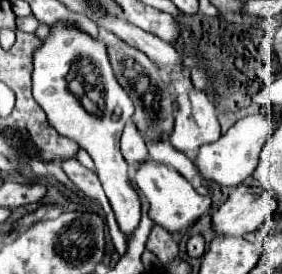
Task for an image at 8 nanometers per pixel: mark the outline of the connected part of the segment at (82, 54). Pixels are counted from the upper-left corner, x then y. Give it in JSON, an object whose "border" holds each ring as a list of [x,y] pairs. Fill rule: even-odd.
{"border":[[[58,20],[49,28],[50,35],[42,40],[42,46],[32,54],[32,96],[46,112],[50,126],[90,154],[96,164],[102,188],[116,214],[116,222],[130,238],[140,220],[140,200],[134,188],[128,184],[128,164],[120,154],[120,136],[134,112],[132,100],[120,88],[112,72],[104,42],[92,38],[90,34],[86,36],[86,32],[68,20]],[[82,98],[92,102],[94,112],[88,112],[82,106]]]}

